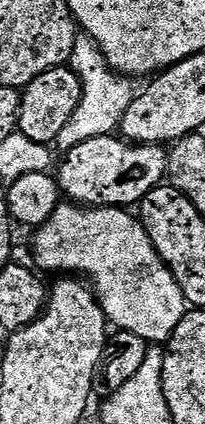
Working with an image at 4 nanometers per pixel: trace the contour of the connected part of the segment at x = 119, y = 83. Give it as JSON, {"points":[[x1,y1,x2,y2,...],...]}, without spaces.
{"points":[[81,35,75,40,69,67,82,81,82,99,73,118,69,119,55,142,56,148,63,153,88,139,114,134,123,121,125,111,129,111,131,101,137,96,136,90,131,90,132,82,111,68,99,45,91,37]]}

